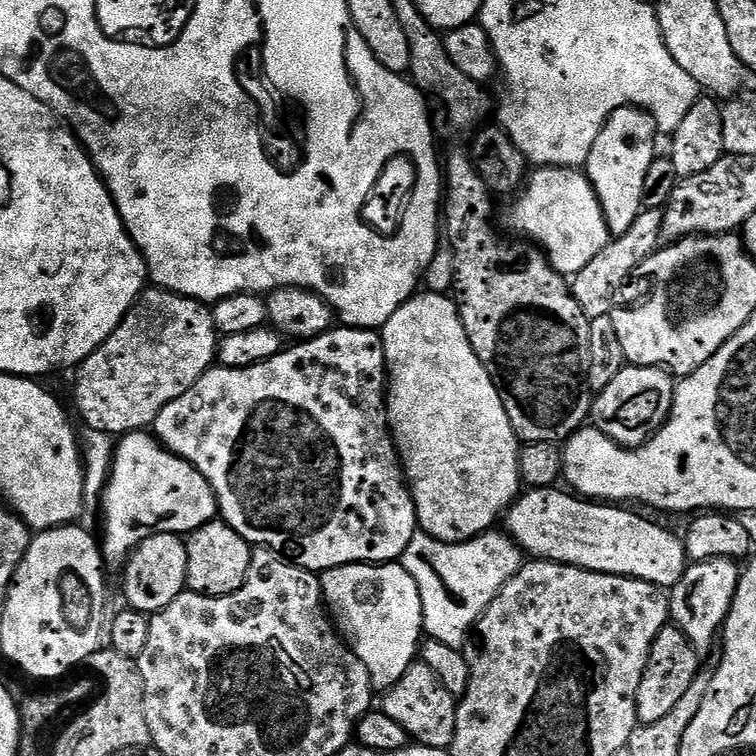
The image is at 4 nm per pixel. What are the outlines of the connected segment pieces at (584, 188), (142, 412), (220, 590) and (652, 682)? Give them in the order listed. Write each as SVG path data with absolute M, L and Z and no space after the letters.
M537 167L515 200L512 228L516 232L513 233L539 245L553 268L565 278L575 276L610 242L600 199L583 171Z
M145 287L114 334L75 369L76 408L85 425L113 438L151 429L165 406L174 402L174 398L182 398L182 394L217 363L220 338L211 307L205 301L170 292L167 288Z
M223 519L211 520L187 537L188 557L186 558L187 591L203 596L225 596L234 594L246 582L250 562L254 551L253 545L244 541Z
M669 622L664 629L654 638L650 646L650 654L646 662L646 670L642 676L642 686L638 688L636 699L636 718L640 724L653 724L661 718L666 718L678 701L686 695L686 690L694 683L701 671L702 657L696 653L696 647L686 638L686 634Z

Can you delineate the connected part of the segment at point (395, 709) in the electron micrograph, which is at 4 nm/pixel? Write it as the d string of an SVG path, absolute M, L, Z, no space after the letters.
M422 662L412 664L410 670L406 670L400 681L387 689L383 696L383 712L390 714L390 718L394 718L394 722L398 722L398 726L402 726L402 730L406 730L406 734L417 745L425 748L451 749L456 729L458 700L450 694L450 690L446 690L446 686L442 686L442 682L438 682L438 674L434 674L430 666Z

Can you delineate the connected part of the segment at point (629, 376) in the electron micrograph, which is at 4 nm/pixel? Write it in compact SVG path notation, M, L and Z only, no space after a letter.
M626 366L618 378L606 386L606 390L595 393L590 413L591 423L615 444L621 444L624 448L639 448L667 422L668 415L672 413L676 386L677 381L669 369Z

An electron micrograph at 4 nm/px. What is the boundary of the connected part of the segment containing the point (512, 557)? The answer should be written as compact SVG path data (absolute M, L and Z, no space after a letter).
M419 530L410 538L402 563L418 586L424 615L423 631L431 639L463 649L480 615L525 563L525 553L515 540L503 531L496 531L489 530L461 544L447 544Z

